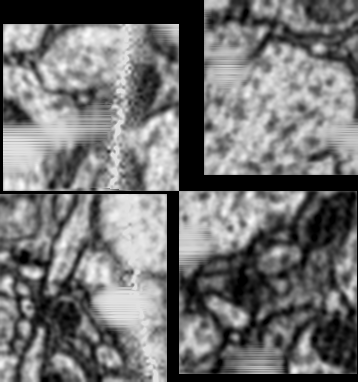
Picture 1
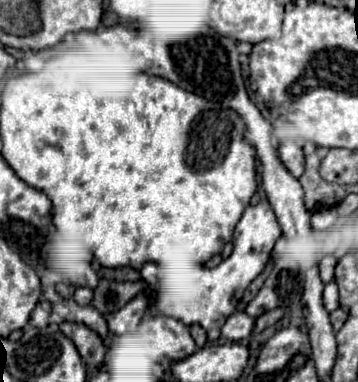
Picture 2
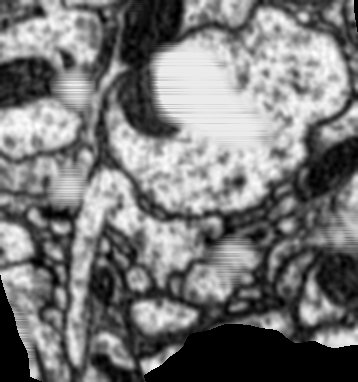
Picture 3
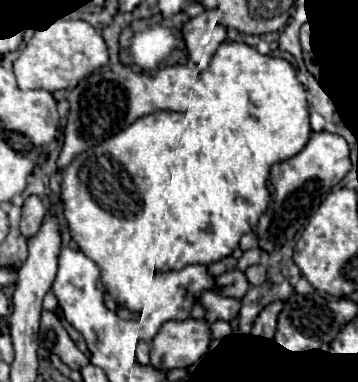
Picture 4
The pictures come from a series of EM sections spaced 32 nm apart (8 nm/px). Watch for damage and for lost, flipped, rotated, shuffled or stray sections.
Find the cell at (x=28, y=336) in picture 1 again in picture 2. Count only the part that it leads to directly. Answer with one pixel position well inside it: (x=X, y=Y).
(x=329, y=298)

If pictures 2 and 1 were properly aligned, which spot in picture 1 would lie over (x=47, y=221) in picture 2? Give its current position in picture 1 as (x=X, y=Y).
(x=314, y=195)

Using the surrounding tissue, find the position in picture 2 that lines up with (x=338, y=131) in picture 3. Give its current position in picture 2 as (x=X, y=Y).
(x=24, y=202)

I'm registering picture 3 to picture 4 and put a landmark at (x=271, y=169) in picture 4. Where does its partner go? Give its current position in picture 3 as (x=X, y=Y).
(x=311, y=129)

